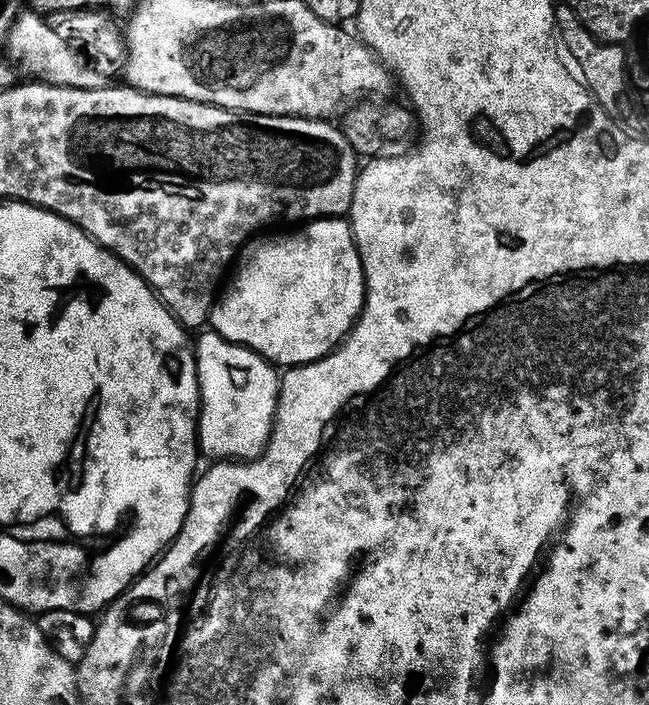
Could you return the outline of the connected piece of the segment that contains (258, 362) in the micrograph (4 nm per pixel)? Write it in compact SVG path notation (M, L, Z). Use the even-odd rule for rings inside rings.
M201 331L199 333L201 336L194 340L196 377L200 387L200 402L196 421L199 451L203 455L205 452L206 455L212 456L208 458L215 458L220 462L227 461L229 458L258 456L263 452L265 444L268 443L268 436L272 432L272 420L276 416L276 398L280 394L277 369L251 348L232 344L214 331L204 331Z

